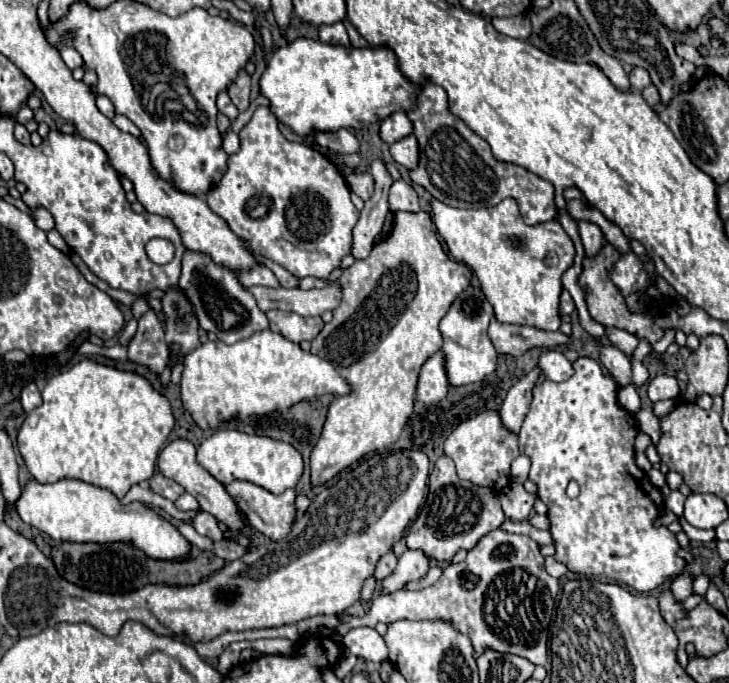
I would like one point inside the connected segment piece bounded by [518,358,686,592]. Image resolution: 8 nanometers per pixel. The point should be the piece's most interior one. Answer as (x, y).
(575, 430)

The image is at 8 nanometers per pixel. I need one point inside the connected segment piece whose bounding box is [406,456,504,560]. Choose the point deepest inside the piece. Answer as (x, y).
(455, 514)

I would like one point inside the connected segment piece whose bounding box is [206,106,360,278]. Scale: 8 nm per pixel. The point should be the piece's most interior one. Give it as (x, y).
(260, 196)

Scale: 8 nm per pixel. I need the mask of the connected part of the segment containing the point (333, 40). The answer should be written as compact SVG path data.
M342 22L330 24L330 26L320 26L320 42L328 42L328 44L344 44L348 46L348 34Z

